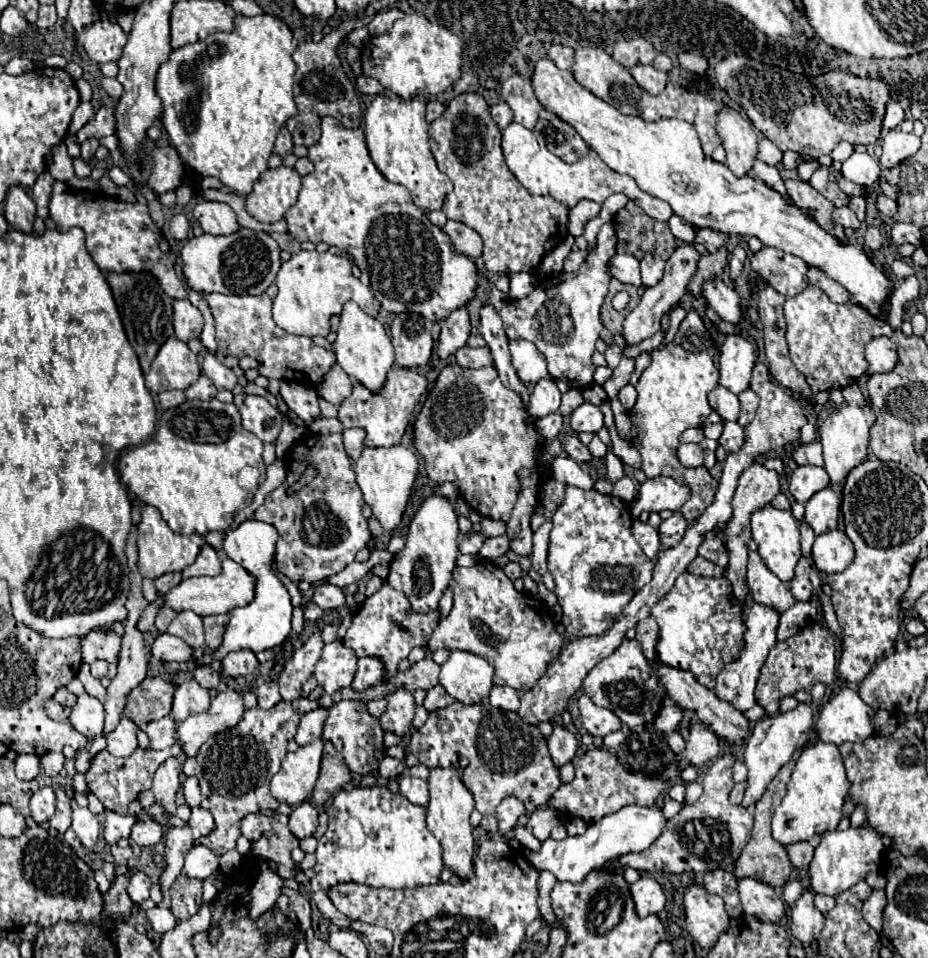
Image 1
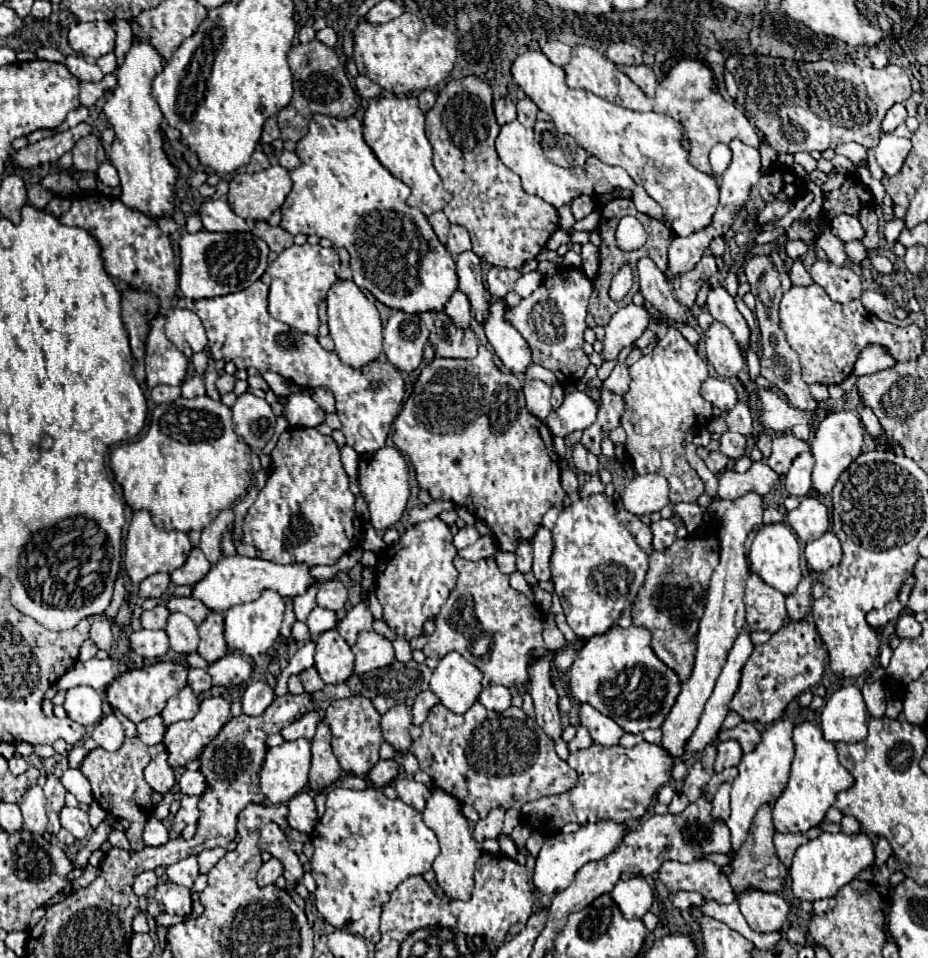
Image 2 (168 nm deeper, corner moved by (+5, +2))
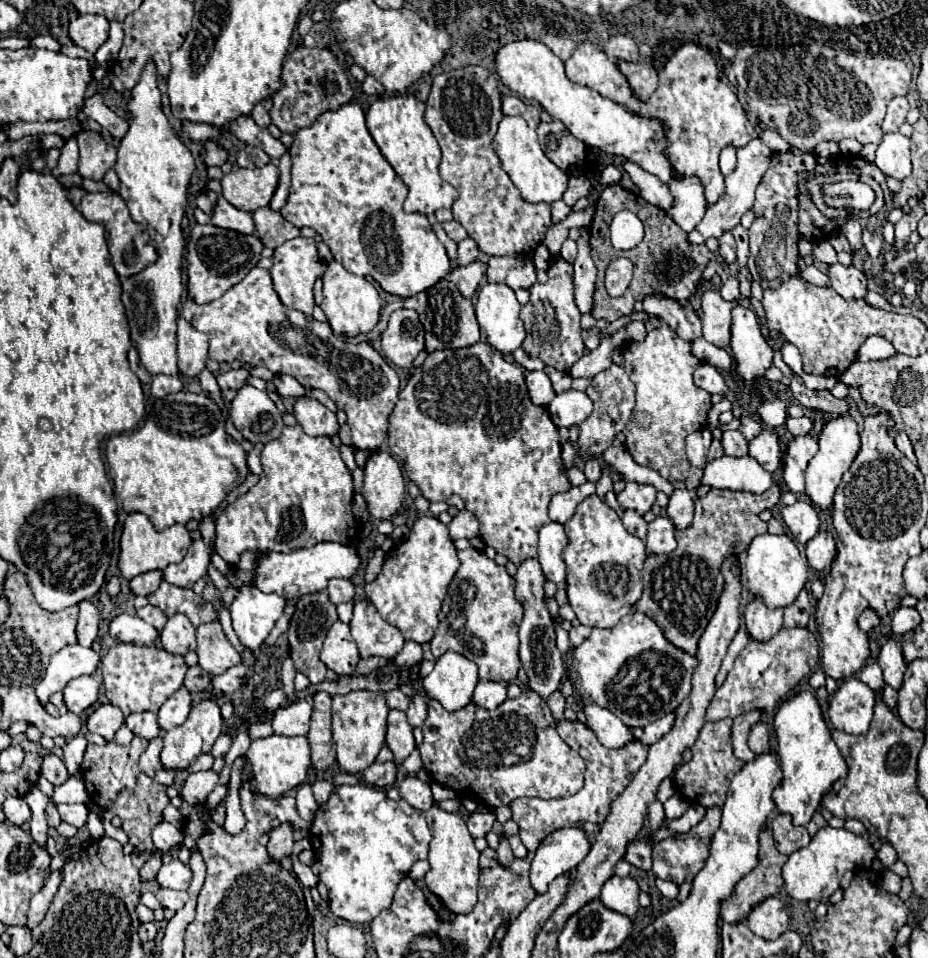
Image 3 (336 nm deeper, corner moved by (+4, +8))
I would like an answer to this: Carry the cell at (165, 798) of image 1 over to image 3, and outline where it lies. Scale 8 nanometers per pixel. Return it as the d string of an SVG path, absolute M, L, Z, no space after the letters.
M161 736L153 738L147 746L147 750L141 754L141 760L139 760L139 766L141 770L147 774L147 776L155 776L159 770L163 770L163 764L159 760L159 754L161 754L161 748L163 748L163 740Z

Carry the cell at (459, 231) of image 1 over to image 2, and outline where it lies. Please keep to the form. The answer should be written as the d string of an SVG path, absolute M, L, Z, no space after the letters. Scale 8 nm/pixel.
M452 226L450 234L448 234L448 252L452 256L458 256L458 254L462 254L470 248L472 248L472 244L470 244L468 230L462 228L462 226Z

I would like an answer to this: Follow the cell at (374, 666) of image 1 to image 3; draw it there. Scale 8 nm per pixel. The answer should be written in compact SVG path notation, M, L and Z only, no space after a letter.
M369 600L357 602L353 620L351 620L351 634L359 646L361 658L381 656L381 658L395 658L403 648L403 634L387 624L375 606Z

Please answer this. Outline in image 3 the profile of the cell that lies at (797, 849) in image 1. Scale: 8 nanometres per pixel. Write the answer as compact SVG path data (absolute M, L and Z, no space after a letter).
M777 814L771 820L771 830L773 830L777 850L785 856L789 856L791 852L807 846L809 840L811 840L807 830L803 826L793 826L791 816L785 816L785 814Z

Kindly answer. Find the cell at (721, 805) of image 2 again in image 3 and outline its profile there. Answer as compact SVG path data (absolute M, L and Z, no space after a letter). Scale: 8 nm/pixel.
M711 806L711 808L707 808L705 818L695 828L691 828L691 832L679 836L679 838L667 838L667 840L657 842L653 848L653 874L659 876L661 880L671 880L675 884L691 882L699 874L703 864L707 862L709 840L719 828L719 816L721 816L721 806Z

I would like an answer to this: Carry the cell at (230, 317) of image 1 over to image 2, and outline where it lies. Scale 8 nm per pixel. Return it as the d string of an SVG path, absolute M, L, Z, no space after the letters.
M254 282L246 290L216 296L208 300L180 298L178 306L194 312L208 334L208 348L214 360L222 358L234 362L236 368L256 368L260 372L276 372L286 380L300 384L308 390L326 388L336 398L336 412L342 422L346 444L358 454L376 452L386 444L392 422L402 408L404 380L396 366L390 362L372 360L360 370L344 364L336 352L324 350L316 336L302 334L284 322L278 322L268 312L268 286Z

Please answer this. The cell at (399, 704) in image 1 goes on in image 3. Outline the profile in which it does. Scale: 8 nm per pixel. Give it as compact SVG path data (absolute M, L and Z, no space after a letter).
M389 710L389 716L387 716L387 742L385 744L395 754L395 764L401 764L415 750L413 728L411 728L411 724L407 724L407 714L405 712Z

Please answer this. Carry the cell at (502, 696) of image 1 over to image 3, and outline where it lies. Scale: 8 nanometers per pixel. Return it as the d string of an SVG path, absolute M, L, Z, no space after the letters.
M479 682L473 694L473 702L487 708L487 710L495 710L499 704L503 704L507 700L507 684L505 682Z

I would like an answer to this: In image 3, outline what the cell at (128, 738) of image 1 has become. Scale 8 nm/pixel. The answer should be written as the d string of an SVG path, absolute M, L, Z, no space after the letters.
M103 704L99 706L87 720L87 728L89 732L95 732L99 736L103 736L105 740L113 740L115 732L125 724L125 716L123 712L113 706L113 704Z

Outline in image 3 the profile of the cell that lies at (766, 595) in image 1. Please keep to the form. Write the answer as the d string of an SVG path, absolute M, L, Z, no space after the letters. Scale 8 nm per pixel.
M755 596L747 604L743 618L753 640L769 640L783 626L783 608L767 608L767 604L763 604L759 596Z

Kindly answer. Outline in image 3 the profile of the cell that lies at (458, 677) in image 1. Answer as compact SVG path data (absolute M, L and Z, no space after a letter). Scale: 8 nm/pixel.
M445 652L437 658L433 672L423 678L423 688L429 698L439 700L445 710L455 712L471 702L477 682L475 662L457 652Z

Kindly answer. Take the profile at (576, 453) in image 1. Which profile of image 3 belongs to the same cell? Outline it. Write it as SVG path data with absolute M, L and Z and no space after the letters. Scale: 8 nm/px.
M589 458L589 460L585 462L583 472L585 472L585 476L587 476L587 480L589 480L589 482L597 482L597 480L599 480L599 476L601 476L599 462L597 462L595 458Z

